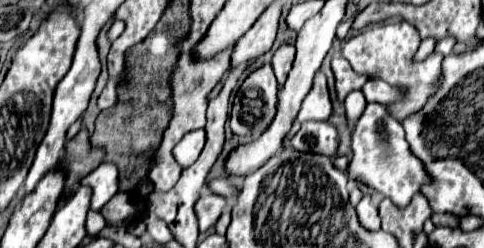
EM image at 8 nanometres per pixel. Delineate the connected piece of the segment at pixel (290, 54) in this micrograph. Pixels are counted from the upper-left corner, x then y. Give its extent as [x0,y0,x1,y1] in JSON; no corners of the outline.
[271,45,295,87]

